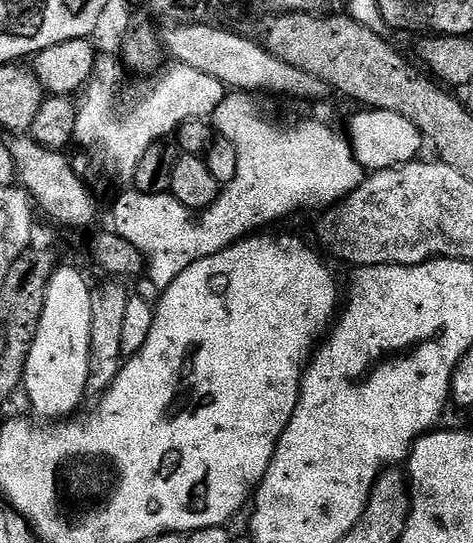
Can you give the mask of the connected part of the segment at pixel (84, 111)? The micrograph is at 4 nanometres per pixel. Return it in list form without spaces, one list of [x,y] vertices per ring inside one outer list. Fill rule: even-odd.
[[[105,55],[98,56],[97,64],[93,68],[93,75],[89,79],[89,84],[85,86],[83,92],[80,94],[79,100],[81,100],[81,102],[79,100],[76,102],[75,116],[73,119],[73,141],[75,142],[75,145],[78,145],[78,147],[81,148],[91,160],[93,160],[95,168],[102,169],[102,171],[109,177],[118,177],[119,180],[129,183],[132,182],[133,176],[135,175],[135,167],[139,165],[139,159],[143,159],[143,155],[147,155],[147,151],[151,146],[164,142],[166,140],[164,137],[167,136],[168,133],[169,136],[176,134],[177,130],[180,129],[182,125],[186,125],[188,121],[200,121],[208,118],[215,111],[215,107],[219,107],[219,103],[223,103],[223,99],[227,95],[227,90],[225,85],[219,83],[217,79],[211,79],[209,75],[203,75],[201,71],[195,71],[186,65],[173,63],[170,64],[171,67],[169,70],[166,68],[164,71],[156,74],[155,80],[157,80],[157,82],[155,82],[154,85],[130,107],[129,113],[124,113],[124,111],[113,102],[113,88],[117,85],[117,65],[119,69],[118,58],[116,56],[113,57],[105,57]]]

